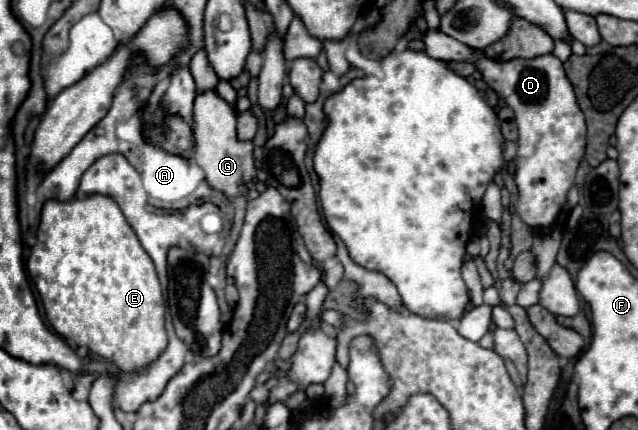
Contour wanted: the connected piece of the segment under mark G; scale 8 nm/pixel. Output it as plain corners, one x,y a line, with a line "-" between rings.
204,92
194,102
194,162
204,170
210,188
222,192
226,198
246,196
248,182
256,178
254,142
240,142
236,136
236,112
216,94

